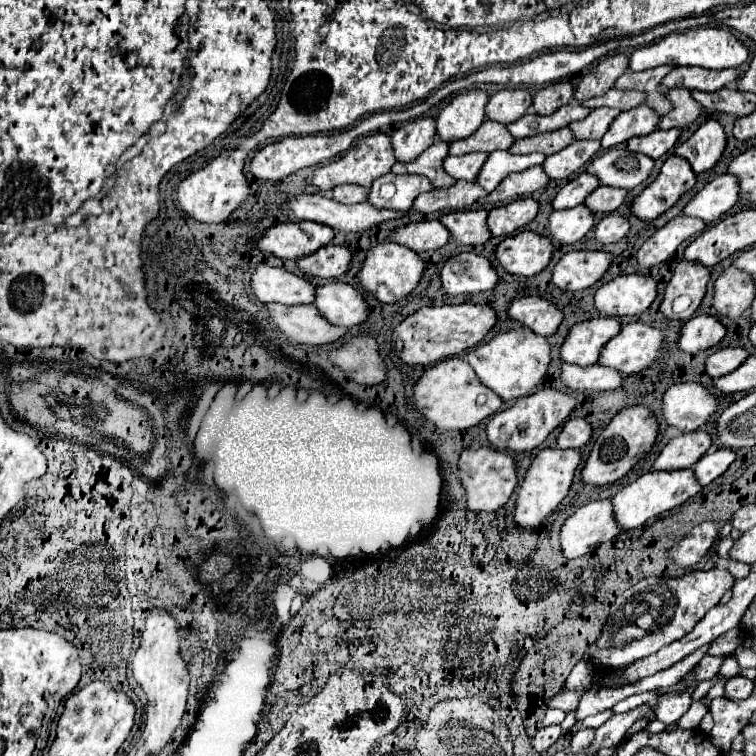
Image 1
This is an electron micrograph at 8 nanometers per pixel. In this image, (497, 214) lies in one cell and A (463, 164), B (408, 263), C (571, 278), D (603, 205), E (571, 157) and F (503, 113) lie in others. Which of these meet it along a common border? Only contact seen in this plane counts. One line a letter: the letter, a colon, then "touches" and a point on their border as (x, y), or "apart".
A: apart
B: apart
C: apart
D: apart
E: apart
F: apart

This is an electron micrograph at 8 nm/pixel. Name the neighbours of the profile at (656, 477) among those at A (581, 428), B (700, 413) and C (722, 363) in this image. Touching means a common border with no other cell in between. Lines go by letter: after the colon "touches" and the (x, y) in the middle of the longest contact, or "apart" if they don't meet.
A: apart
B: apart
C: apart

